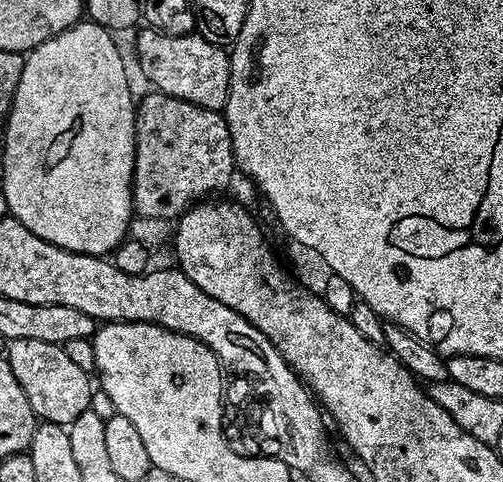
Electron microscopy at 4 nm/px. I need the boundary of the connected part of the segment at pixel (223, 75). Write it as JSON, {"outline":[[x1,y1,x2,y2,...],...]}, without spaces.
{"outline":[[143,27,134,48,138,51,138,68,144,79,157,91,168,94,172,98,180,98,184,102,192,102,196,106,204,106,213,112,222,112,228,102,230,93,230,52,227,49,208,42,203,36,165,36,155,28]]}

